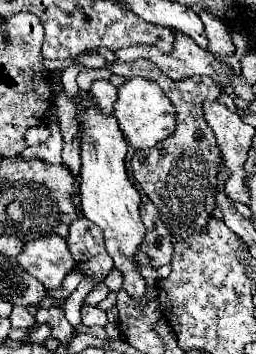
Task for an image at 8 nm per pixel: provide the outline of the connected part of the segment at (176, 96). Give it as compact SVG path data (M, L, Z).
M138 59L132 63L112 63L108 69L112 69L116 75L122 75L126 79L144 77L150 81L156 81L166 97L172 101L176 109L176 129L170 137L162 139L156 147L146 151L136 151L130 165L132 173L142 187L142 191L148 195L148 199L158 207L160 219L174 235L176 239L184 241L192 235L204 233L206 225L212 217L212 211L216 209L214 193L218 185L218 167L222 163L222 155L218 149L218 143L212 135L212 129L204 123L202 103L204 101L216 101L220 97L220 87L214 79L186 79L182 83L176 83L168 79L152 61Z

